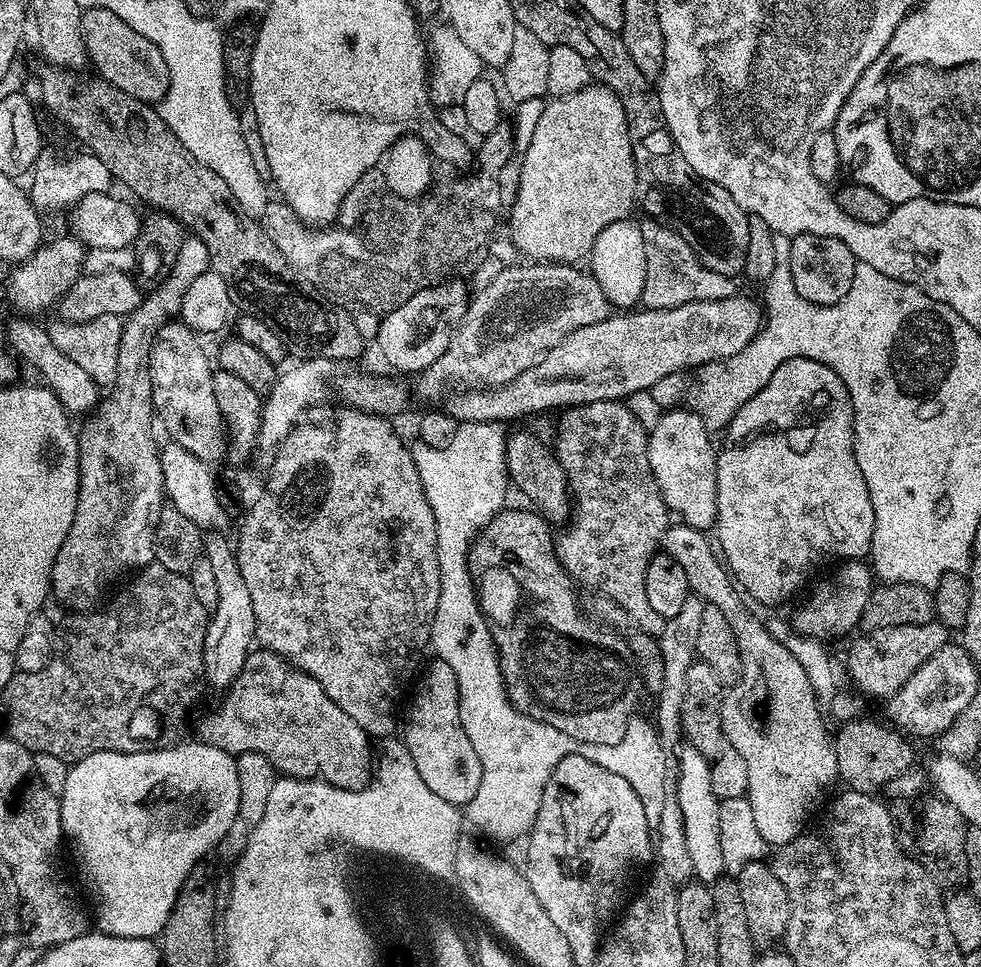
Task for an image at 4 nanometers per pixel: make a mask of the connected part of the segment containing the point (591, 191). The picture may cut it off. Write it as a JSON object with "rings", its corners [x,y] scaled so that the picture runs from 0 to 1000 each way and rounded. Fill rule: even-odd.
{"rings":[[[604,85],[593,93],[589,93],[589,97],[560,102],[552,117],[552,122],[550,122],[544,135],[544,143],[540,144],[532,159],[534,159],[534,163],[532,162],[529,166],[531,172],[530,191],[527,194],[526,206],[520,212],[520,218],[522,218],[522,248],[526,251],[527,259],[539,270],[586,274],[591,271],[594,265],[596,268],[602,262],[610,242],[614,242],[614,238],[618,234],[631,228],[641,226],[645,222],[644,215],[646,219],[646,212],[648,211],[648,169],[640,138],[638,114],[634,114],[634,105],[617,87]]]}

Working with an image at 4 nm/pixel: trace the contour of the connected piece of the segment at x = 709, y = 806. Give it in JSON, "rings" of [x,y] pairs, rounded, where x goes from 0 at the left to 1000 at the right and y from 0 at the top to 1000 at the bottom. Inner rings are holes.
{"rings":[[[699,771],[693,780],[693,800],[689,824],[696,840],[700,874],[703,878],[706,905],[715,912],[730,913],[739,903],[732,858],[733,827],[727,820],[724,808],[726,799],[723,785],[709,775]]]}

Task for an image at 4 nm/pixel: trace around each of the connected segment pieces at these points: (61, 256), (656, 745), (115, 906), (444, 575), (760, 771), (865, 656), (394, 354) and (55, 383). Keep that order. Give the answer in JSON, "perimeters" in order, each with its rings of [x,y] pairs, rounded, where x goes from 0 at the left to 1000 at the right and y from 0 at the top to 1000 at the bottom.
{"perimeters":[[[[66,242],[61,244],[58,248],[42,251],[41,255],[37,257],[37,262],[31,266],[30,269],[17,272],[16,277],[12,281],[12,286],[8,290],[8,310],[17,319],[17,324],[33,325],[29,323],[45,323],[49,317],[60,315],[61,311],[68,304],[73,296],[75,296],[78,289],[84,284],[86,275],[88,257],[76,244]]],[[[645,744],[640,750],[640,758],[626,771],[610,771],[609,769],[590,770],[590,781],[601,784],[610,792],[622,796],[622,800],[630,800],[630,805],[638,805],[642,813],[646,813],[652,826],[656,828],[661,837],[662,849],[672,849],[677,832],[679,816],[677,816],[677,801],[681,798],[681,790],[677,787],[678,770],[673,764],[673,758],[669,756],[668,748],[664,744]]],[[[180,767],[173,774],[158,774],[156,778],[101,778],[76,787],[67,800],[67,813],[59,820],[61,824],[61,849],[65,855],[68,872],[77,876],[77,885],[86,892],[86,902],[92,913],[98,917],[98,956],[97,959],[110,968],[124,970],[145,970],[155,972],[167,963],[169,953],[175,944],[177,933],[181,929],[185,916],[190,912],[194,900],[209,888],[211,881],[219,882],[226,867],[234,858],[243,842],[245,814],[243,813],[243,792],[241,782],[217,769],[199,767],[188,769]]],[[[469,436],[465,440],[463,457],[459,457],[459,461],[443,463],[424,457],[418,463],[422,482],[428,488],[434,519],[438,519],[438,527],[442,529],[444,568],[449,586],[446,627],[440,640],[438,670],[439,673],[444,673],[443,677],[448,681],[458,686],[466,698],[471,751],[491,789],[491,811],[484,825],[474,834],[473,841],[485,855],[508,869],[524,869],[528,866],[531,868],[541,859],[542,852],[547,846],[548,835],[551,834],[557,809],[565,792],[569,792],[573,784],[584,781],[589,774],[587,765],[578,761],[573,754],[532,738],[518,723],[518,717],[514,714],[514,702],[510,696],[510,677],[506,674],[506,666],[497,650],[497,640],[489,629],[489,620],[485,617],[485,607],[481,604],[481,595],[477,588],[477,574],[482,558],[499,541],[503,534],[512,528],[516,521],[514,516],[518,513],[518,505],[520,509],[516,482],[517,456],[513,437]]],[[[696,540],[682,541],[673,557],[673,567],[695,585],[699,593],[702,609],[719,625],[734,631],[748,656],[753,668],[754,699],[737,717],[735,728],[735,753],[743,772],[752,777],[760,787],[761,826],[774,862],[783,874],[792,877],[814,865],[821,857],[826,844],[837,834],[850,809],[855,806],[853,778],[847,756],[844,757],[829,711],[826,709],[818,687],[809,676],[785,656],[776,641],[767,641],[764,626],[752,607],[747,595],[742,590],[737,578],[732,574],[723,551]]],[[[951,643],[949,645],[937,645],[936,647],[911,647],[910,649],[894,649],[882,653],[881,658],[877,658],[869,666],[869,671],[864,674],[864,695],[869,698],[869,703],[881,716],[886,716],[889,720],[904,722],[911,717],[952,676],[952,672],[960,672],[962,666],[967,665],[968,654],[961,645]]],[[[465,287],[441,298],[431,298],[422,308],[418,308],[401,323],[394,324],[383,343],[383,356],[391,367],[391,372],[400,381],[412,385],[417,381],[421,387],[427,387],[436,381],[457,361],[461,344],[469,336],[469,331],[475,325],[479,301],[473,294],[468,294]]],[[[29,329],[16,330],[20,331],[14,332],[8,339],[8,352],[12,355],[10,357],[11,363],[23,375],[25,372],[45,392],[42,394],[59,412],[59,416],[63,416],[66,426],[74,431],[82,430],[85,426],[93,427],[102,417],[104,405],[94,394],[92,387],[88,387],[88,383],[84,383],[84,378],[80,378],[80,374],[67,370],[67,366],[63,366],[63,362],[59,362],[59,358],[55,358],[48,338],[40,339],[39,336],[32,335],[29,332],[32,330]]]]}

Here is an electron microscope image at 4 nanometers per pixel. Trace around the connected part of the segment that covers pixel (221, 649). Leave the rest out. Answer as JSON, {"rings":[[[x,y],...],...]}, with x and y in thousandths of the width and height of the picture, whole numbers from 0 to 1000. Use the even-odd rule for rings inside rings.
{"rings":[[[226,552],[215,553],[209,559],[208,570],[208,576],[218,595],[222,620],[213,636],[207,670],[208,694],[206,697],[209,704],[212,703],[214,708],[224,711],[224,714],[232,710],[245,695],[252,674],[258,669],[261,654],[261,640],[259,639],[259,629],[256,626],[255,610],[248,601],[240,568],[235,559],[231,559],[228,554]]]}

